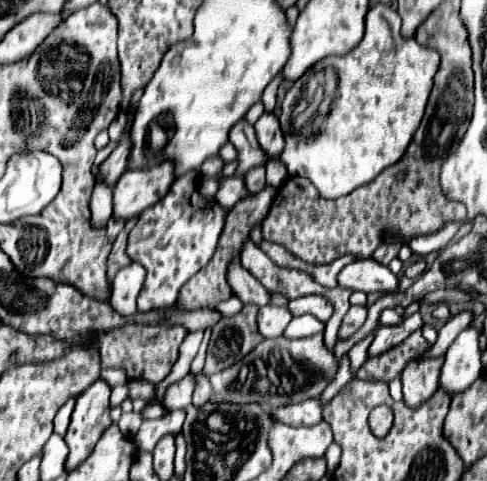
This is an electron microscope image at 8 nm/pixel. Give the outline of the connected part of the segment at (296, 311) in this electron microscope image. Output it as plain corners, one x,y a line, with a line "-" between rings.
307,295
307,297
299,297
295,301
287,303
287,309
291,311
291,315
305,315
311,313
315,315
319,321
329,321
329,317
333,315
333,305
325,299
325,297
317,297
317,295

